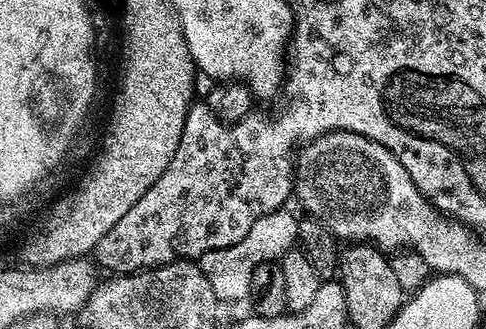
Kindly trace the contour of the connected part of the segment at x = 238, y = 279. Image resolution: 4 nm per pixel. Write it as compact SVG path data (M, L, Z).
M289 209L267 213L267 217L247 229L247 237L243 237L243 241L235 241L235 245L227 249L215 249L201 256L200 267L210 281L218 301L225 302L226 299L233 303L236 299L246 298L251 289L251 273L255 273L259 265L279 261L287 252L294 250L297 243L297 220L298 216L292 215Z

